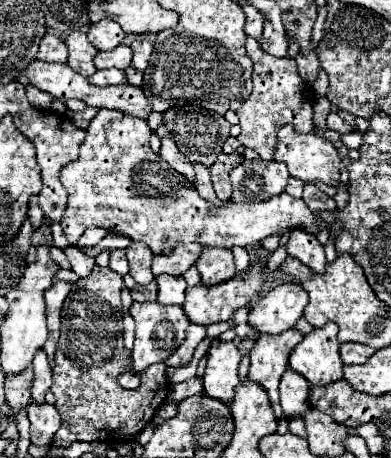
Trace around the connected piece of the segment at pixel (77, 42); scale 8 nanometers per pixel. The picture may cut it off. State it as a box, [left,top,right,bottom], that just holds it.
[66,32,98,76]

